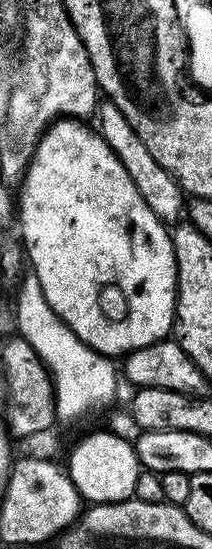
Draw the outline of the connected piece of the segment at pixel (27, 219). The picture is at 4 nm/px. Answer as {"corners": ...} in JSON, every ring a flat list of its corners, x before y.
{"corners":[[57,118,40,133,27,161,25,175,19,185,19,191,21,191,21,200,19,196,21,236,25,239,23,248,27,253,27,260,29,256,30,262,34,266,32,269,40,278,41,287,45,291,49,304,56,309,61,319,85,344,92,345,102,356,121,358,136,347,153,344,156,340,164,340,172,333,177,307,177,263,175,262,175,250,170,229,161,223,160,218,154,214,141,191,135,186,135,182,131,182,123,162,119,162,119,158,113,153,111,146,101,137,100,131,94,130,92,127,89,129,85,124,88,123,77,118]]}

